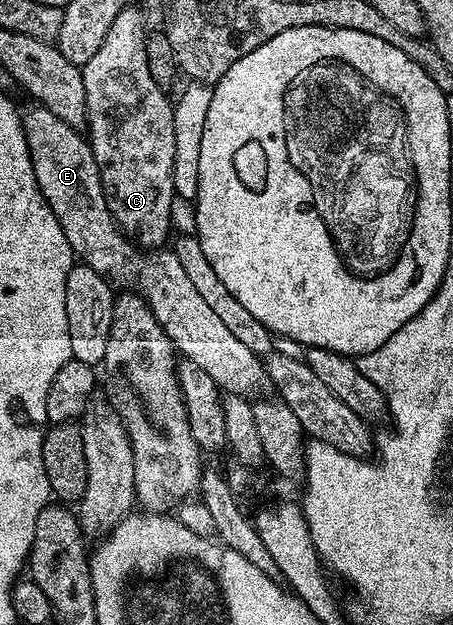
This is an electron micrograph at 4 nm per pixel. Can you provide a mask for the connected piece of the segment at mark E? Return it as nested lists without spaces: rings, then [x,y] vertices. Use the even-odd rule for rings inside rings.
[[[33,108],[23,112],[21,119],[36,183],[52,215],[56,215],[64,231],[63,238],[68,239],[75,258],[81,264],[92,267],[92,271],[119,290],[137,291],[175,350],[185,360],[208,371],[219,390],[243,395],[258,393],[262,388],[265,390],[268,385],[266,368],[259,354],[248,351],[248,347],[244,347],[244,343],[240,343],[240,339],[224,327],[224,323],[212,312],[212,307],[200,299],[196,286],[188,280],[184,267],[180,267],[180,259],[176,259],[173,248],[143,251],[115,225],[102,191],[100,171],[89,140],[79,130],[64,123],[64,119],[56,119],[52,111]]]

